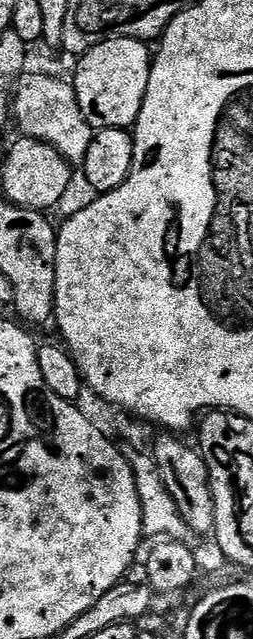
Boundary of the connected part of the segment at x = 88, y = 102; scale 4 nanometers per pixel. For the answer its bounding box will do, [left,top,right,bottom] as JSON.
[76,39,154,129]

